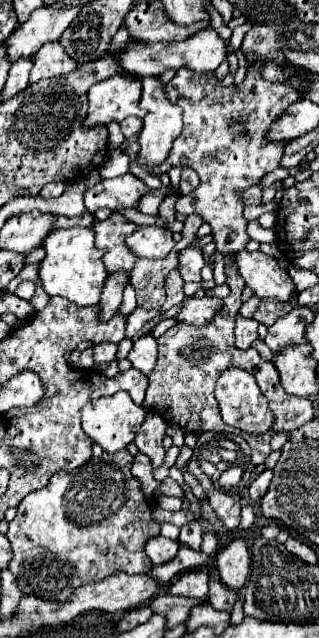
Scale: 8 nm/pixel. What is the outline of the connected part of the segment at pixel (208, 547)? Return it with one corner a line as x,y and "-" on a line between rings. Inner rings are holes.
205,530
205,534
203,534
203,546
201,546
201,550
203,550
203,552
207,552
209,556
213,556
213,554
217,552
217,546
219,546
219,540
217,540
215,532
209,532
209,530

